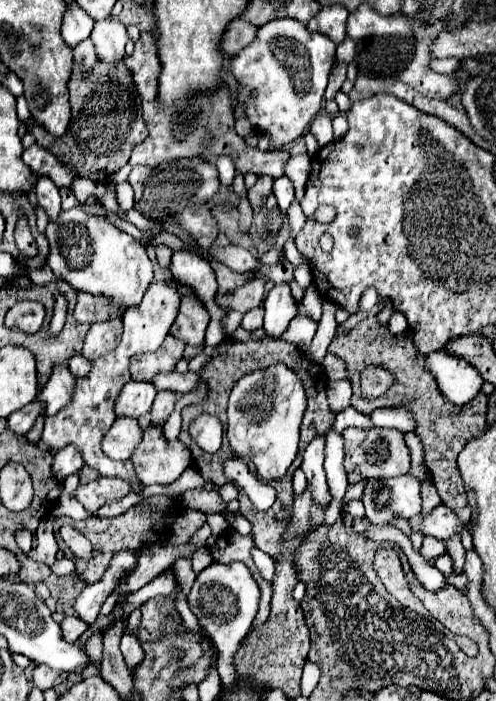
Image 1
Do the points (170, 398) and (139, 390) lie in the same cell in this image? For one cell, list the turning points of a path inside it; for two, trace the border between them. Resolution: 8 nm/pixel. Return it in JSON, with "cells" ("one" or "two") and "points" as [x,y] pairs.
{"cells":"two","points":[[148,417],[149,411],[151,410],[153,401],[155,400],[158,391]]}

